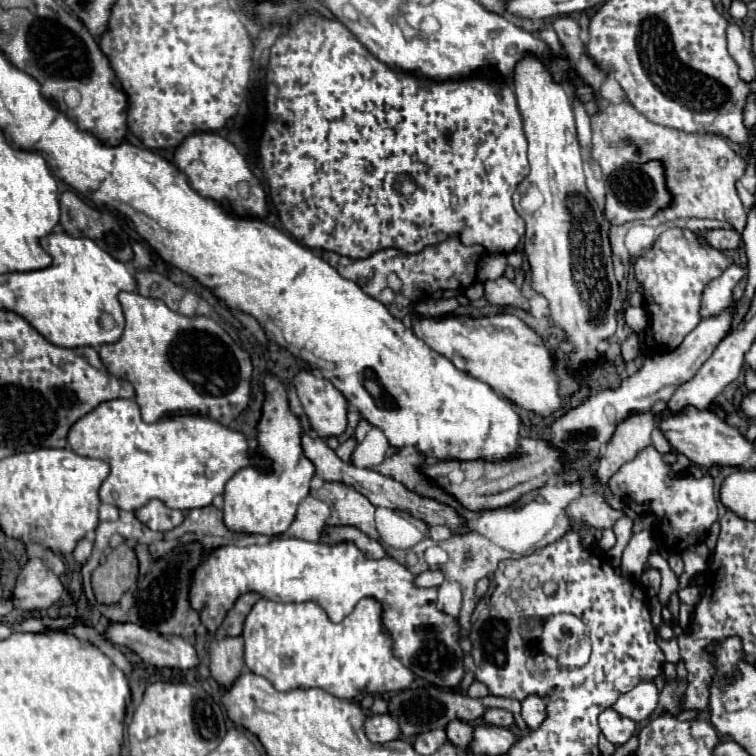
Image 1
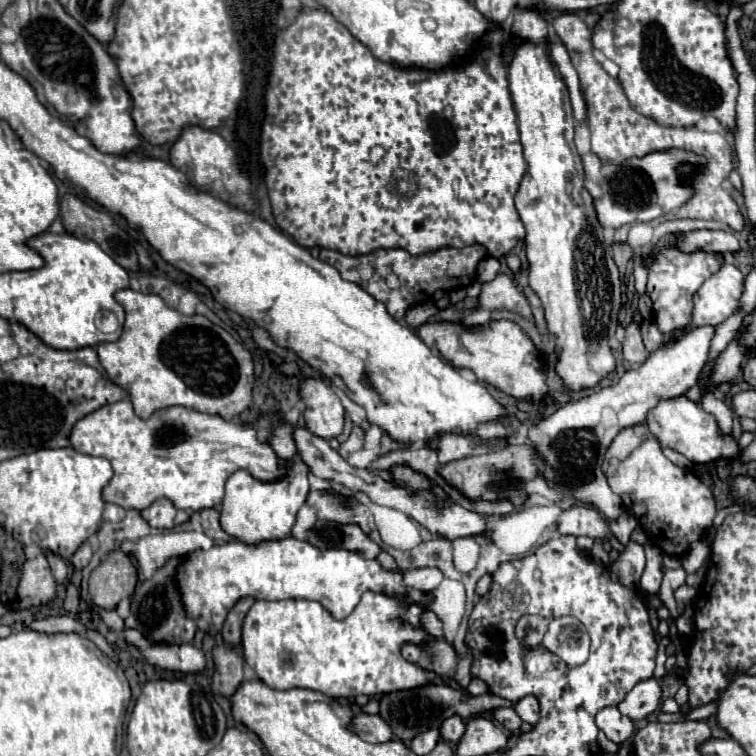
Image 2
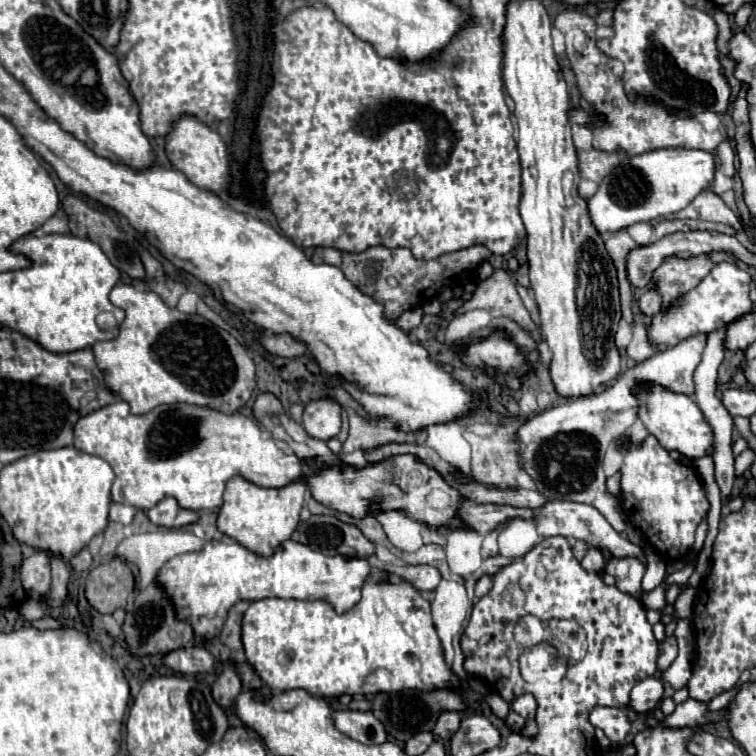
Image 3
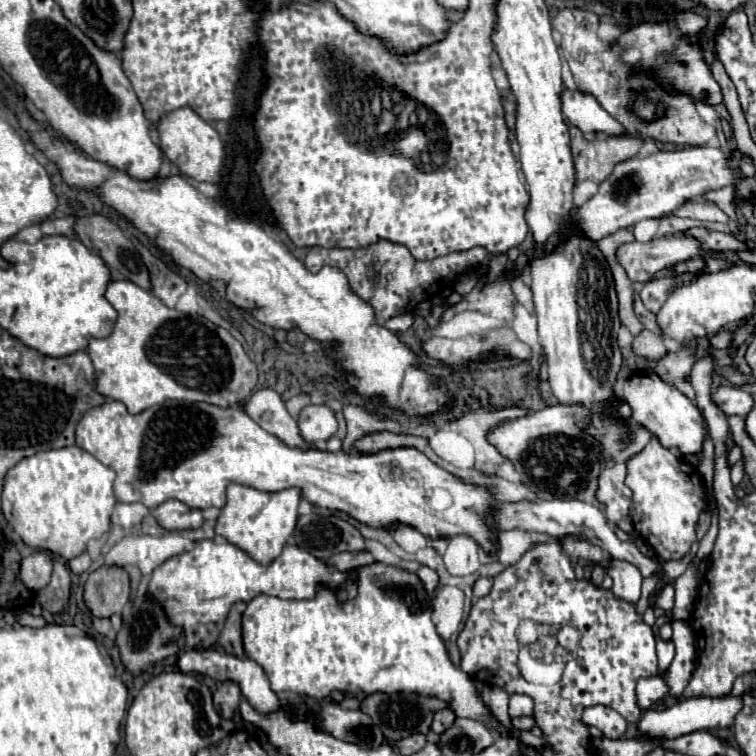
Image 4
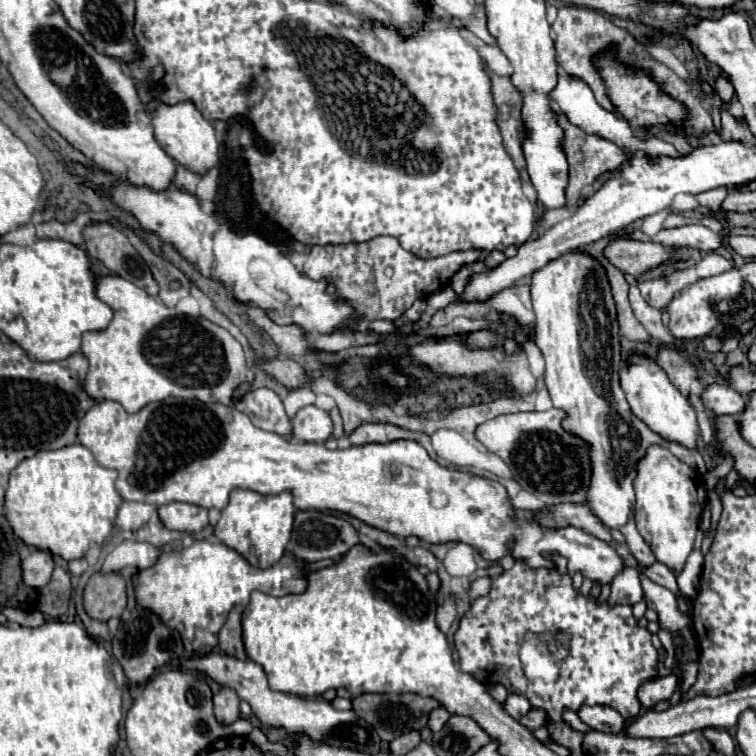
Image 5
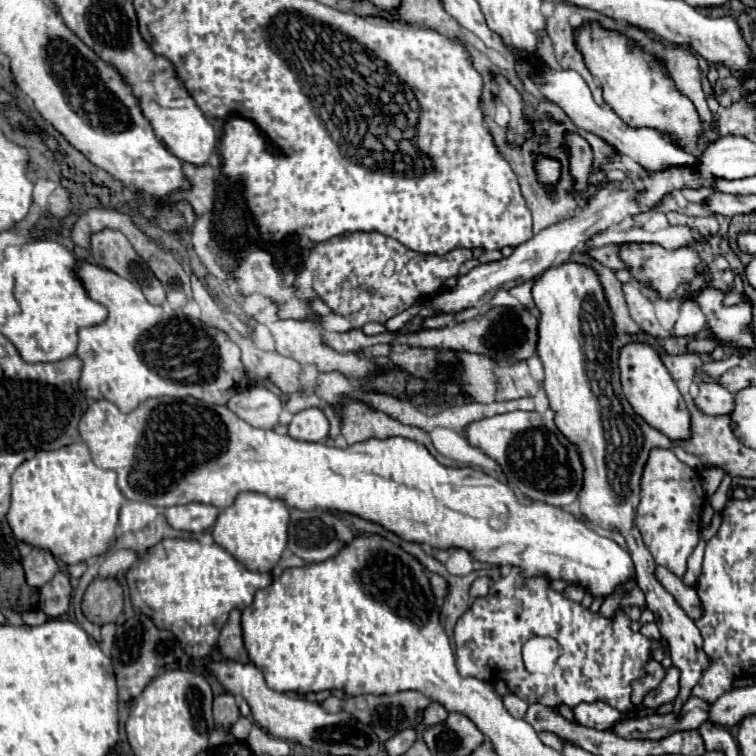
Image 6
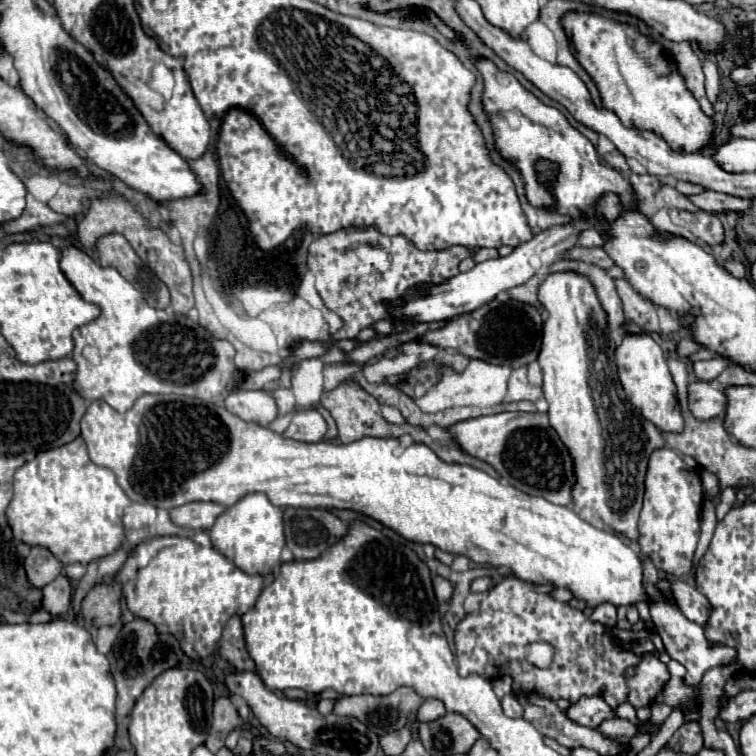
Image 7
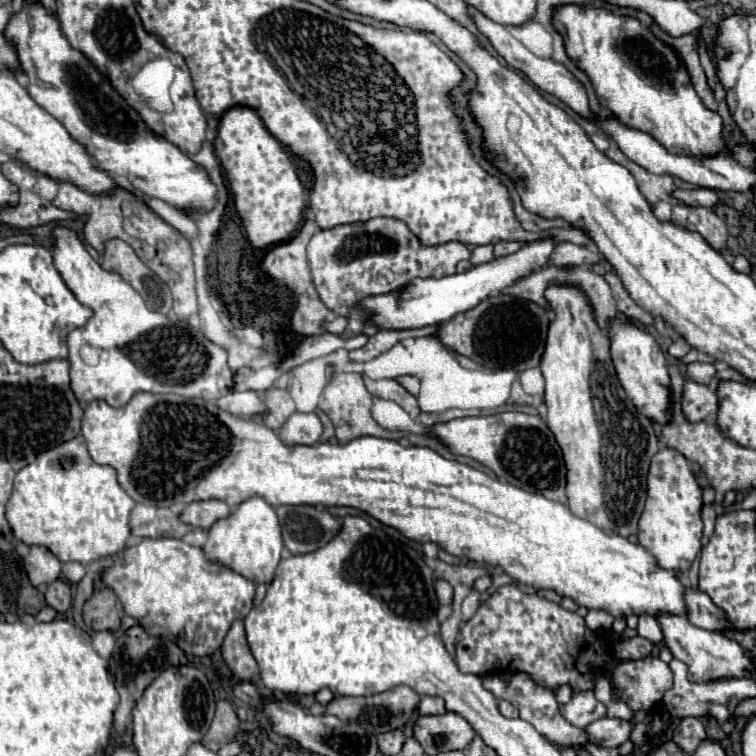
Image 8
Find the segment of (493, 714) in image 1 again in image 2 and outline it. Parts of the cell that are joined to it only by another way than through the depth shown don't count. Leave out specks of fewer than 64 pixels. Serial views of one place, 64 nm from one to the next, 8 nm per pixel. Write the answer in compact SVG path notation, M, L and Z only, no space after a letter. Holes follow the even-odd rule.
M496 708L496 710L492 710L492 714L494 714L494 718L496 718L504 728L508 728L510 732L518 732L522 720L520 720L520 716L514 712L514 708Z

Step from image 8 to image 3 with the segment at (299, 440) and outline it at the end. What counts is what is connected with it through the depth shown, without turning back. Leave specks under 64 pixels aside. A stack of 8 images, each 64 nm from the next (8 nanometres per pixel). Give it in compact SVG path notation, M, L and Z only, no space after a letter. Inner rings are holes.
M324 396L320 400L312 400L304 408L302 426L304 430L318 440L330 440L338 436L342 426L342 408L332 396Z

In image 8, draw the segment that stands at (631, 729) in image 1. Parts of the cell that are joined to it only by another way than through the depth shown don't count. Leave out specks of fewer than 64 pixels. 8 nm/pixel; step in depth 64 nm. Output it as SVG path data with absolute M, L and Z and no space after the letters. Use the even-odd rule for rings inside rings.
M590 690L576 694L568 704L560 706L560 712L570 724L576 724L580 728L586 728L588 724L606 718L606 706L598 702L594 692Z

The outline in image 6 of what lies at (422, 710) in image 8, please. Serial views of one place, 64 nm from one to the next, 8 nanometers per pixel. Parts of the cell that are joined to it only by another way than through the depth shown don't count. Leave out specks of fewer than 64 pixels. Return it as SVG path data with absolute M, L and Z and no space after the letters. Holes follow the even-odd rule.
M432 702L426 710L424 710L424 724L426 726L438 726L440 722L444 722L448 716L448 712L444 710L442 704L438 702Z

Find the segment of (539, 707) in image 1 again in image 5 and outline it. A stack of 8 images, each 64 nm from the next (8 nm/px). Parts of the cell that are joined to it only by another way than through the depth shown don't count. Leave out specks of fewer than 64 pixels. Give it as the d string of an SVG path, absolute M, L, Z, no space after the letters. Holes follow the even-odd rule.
M510 694L508 700L506 700L506 712L512 716L512 718L522 718L526 716L528 712L532 710L530 702L524 698L524 696L518 696L518 694Z

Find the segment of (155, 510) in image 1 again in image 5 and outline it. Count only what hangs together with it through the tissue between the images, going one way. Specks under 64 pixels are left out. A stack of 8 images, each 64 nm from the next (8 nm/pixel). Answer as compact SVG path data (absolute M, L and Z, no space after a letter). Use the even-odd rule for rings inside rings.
M170 502L158 508L158 516L168 530L200 532L204 526L208 526L208 510L196 508L194 504Z

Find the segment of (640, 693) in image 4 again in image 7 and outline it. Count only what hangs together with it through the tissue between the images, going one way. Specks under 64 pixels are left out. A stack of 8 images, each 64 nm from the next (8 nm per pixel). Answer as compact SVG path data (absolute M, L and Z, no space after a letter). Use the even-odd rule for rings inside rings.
M672 660L672 662L668 664L668 672L670 672L670 680L664 684L660 696L650 702L650 706L652 706L652 704L658 704L658 702L664 702L664 704L668 704L668 706L672 706L672 708L680 706L680 708L684 708L684 710L688 708L690 702L696 702L696 704L700 706L700 696L698 696L696 688L688 688L688 686L684 686L684 682L682 682L682 678L684 678L684 666Z

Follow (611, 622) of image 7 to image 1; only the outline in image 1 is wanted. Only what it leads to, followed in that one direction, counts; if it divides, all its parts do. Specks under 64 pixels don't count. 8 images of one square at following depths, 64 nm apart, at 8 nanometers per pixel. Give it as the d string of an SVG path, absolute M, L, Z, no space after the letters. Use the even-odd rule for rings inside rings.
M642 530L638 536L630 538L630 544L626 546L624 554L622 554L622 574L624 576L632 576L632 578L640 578L644 572L644 562L650 554L650 550L654 548L656 540L654 540L654 530Z

